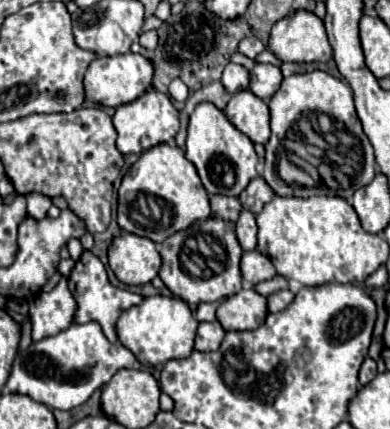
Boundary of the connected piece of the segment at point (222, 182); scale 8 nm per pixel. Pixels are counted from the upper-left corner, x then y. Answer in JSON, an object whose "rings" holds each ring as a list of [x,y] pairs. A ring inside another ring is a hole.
{"rings":[[[200,102],[192,112],[192,120],[188,124],[188,138],[186,138],[186,158],[196,166],[198,176],[200,176],[204,188],[208,190],[208,194],[238,196],[248,186],[248,182],[258,176],[258,172],[256,172],[258,156],[256,156],[252,140],[246,134],[242,134],[224,116],[224,112],[220,108],[216,108],[212,102]],[[218,156],[228,158],[232,168],[220,170],[220,176],[212,176],[212,174],[216,174],[212,170],[212,166]]]}

